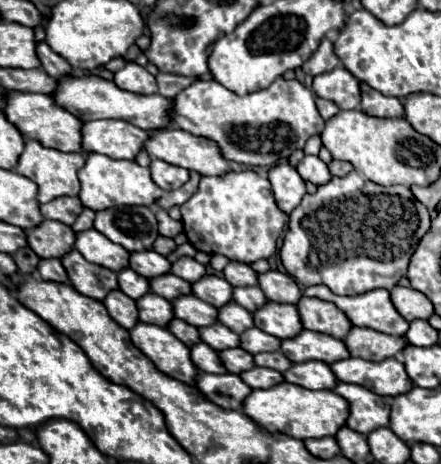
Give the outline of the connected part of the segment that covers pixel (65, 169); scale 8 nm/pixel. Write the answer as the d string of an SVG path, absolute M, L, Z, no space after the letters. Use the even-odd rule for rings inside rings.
M27 139L25 151L23 151L23 155L19 157L19 163L17 163L17 173L25 175L27 179L37 183L39 203L49 203L49 201L63 197L63 195L69 195L69 197L79 195L81 185L79 185L79 179L77 179L77 171L83 165L85 165L83 153L63 153L63 151L57 151L57 149L47 149L35 139Z

